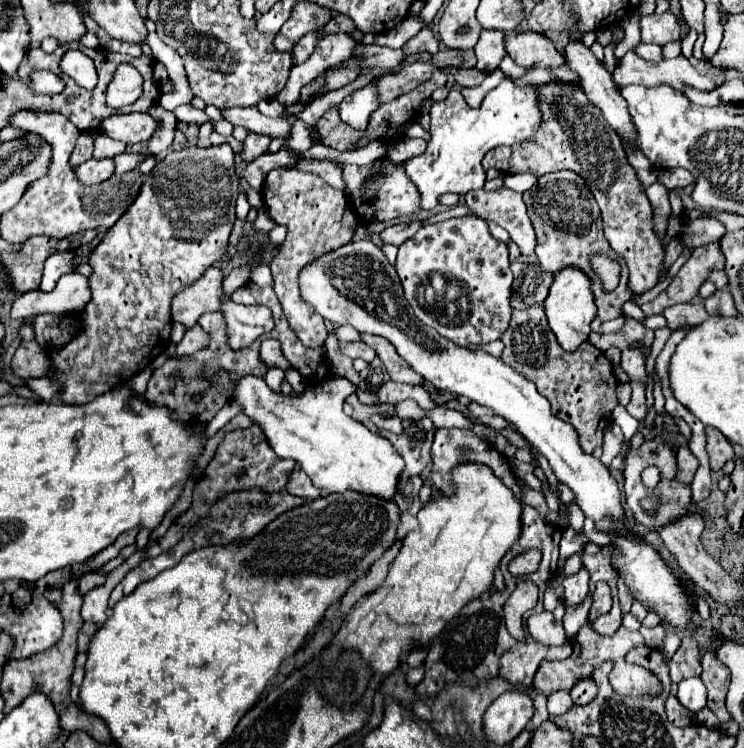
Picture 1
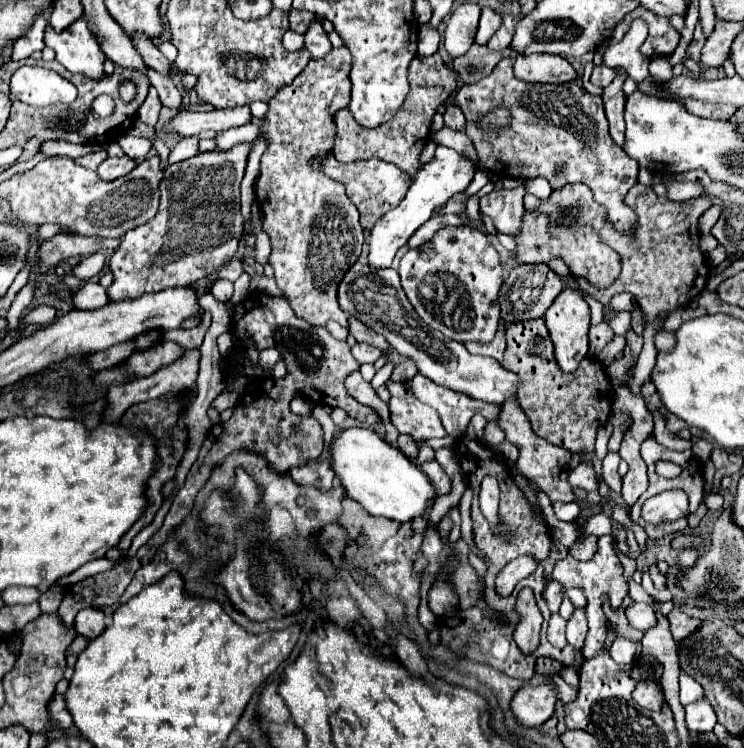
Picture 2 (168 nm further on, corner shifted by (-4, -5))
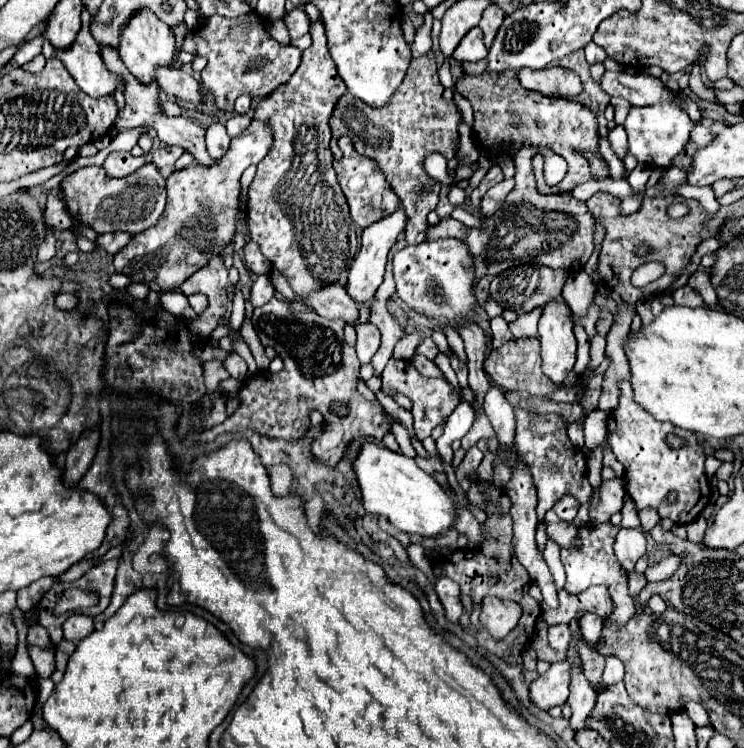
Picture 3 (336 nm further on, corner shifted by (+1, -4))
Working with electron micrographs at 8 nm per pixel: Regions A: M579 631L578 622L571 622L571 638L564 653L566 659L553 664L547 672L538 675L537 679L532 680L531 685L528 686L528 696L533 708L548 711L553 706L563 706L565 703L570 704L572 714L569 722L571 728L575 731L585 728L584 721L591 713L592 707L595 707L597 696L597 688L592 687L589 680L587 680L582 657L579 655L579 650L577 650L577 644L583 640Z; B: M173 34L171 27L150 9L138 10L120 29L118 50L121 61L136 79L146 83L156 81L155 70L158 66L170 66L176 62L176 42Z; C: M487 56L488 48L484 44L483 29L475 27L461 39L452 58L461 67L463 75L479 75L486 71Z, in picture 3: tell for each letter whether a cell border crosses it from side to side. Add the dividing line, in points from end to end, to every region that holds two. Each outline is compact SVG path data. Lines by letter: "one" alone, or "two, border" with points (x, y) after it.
A: two, border (566, 658), (569, 664), (567, 702)
B: one
C: two, border (485, 59), (481, 58), (470, 62), (460, 61), (458, 63)

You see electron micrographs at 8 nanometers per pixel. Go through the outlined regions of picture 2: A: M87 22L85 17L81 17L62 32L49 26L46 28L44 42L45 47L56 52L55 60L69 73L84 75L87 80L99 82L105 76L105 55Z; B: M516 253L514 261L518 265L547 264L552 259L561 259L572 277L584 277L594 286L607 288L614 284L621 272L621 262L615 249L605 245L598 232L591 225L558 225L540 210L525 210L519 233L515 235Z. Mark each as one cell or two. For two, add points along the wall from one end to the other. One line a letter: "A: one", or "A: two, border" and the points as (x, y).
A: one
B: one

